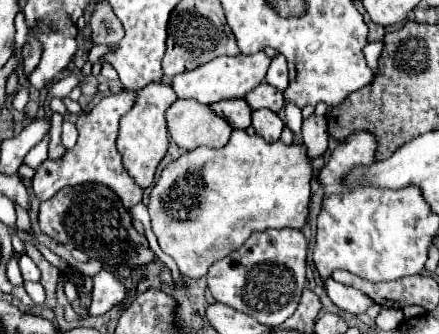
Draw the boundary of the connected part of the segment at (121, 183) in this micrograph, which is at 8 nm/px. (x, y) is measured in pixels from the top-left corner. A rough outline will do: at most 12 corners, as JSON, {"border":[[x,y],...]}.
{"border":[[132,91],[108,95],[78,117],[78,143],[32,177],[38,201],[62,187],[102,183],[124,207],[144,189],[116,149]]}

